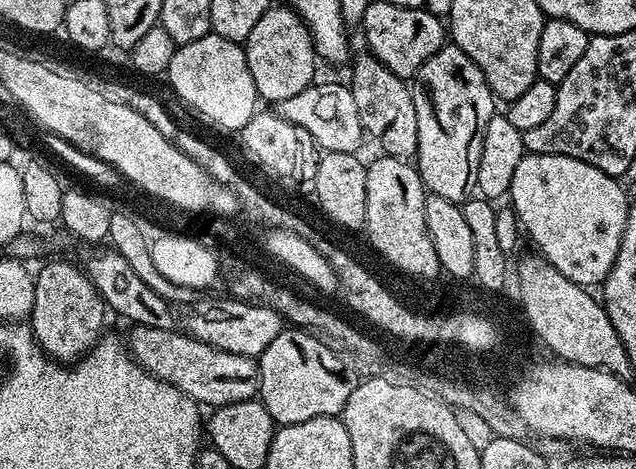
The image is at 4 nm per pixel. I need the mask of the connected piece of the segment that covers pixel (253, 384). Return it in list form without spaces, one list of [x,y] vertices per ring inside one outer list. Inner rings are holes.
[[[135,325],[130,330],[131,336],[126,336],[125,342],[131,357],[150,375],[181,389],[181,393],[185,393],[204,408],[224,407],[258,396],[259,364],[252,356],[217,349],[205,341],[197,341],[192,335],[179,329],[170,331]]]

